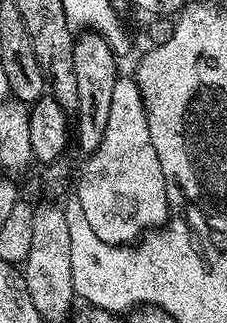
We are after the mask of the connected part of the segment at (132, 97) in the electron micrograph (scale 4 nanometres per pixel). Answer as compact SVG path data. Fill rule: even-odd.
M120 76L113 84L113 101L101 144L86 155L87 162L77 174L77 201L90 233L105 244L125 246L144 232L162 227L169 217L165 172L157 160L157 148L149 136L149 120L143 94L134 77Z

